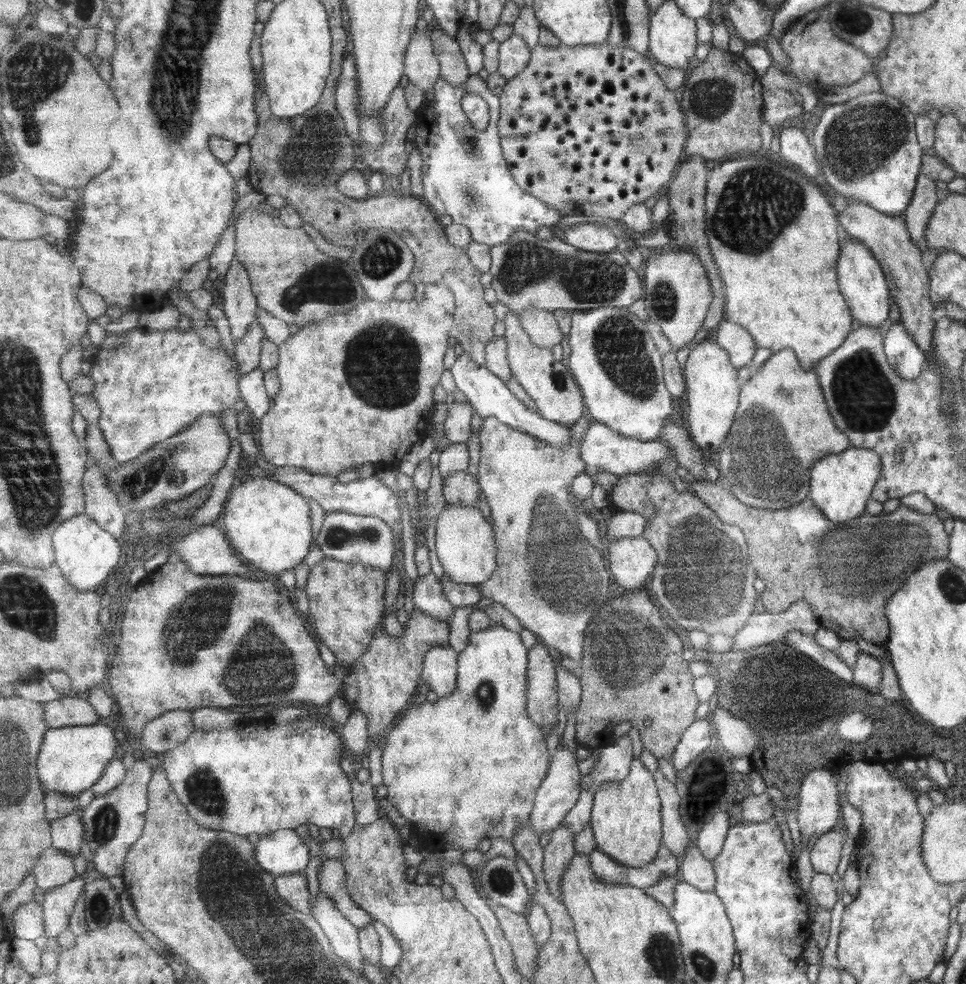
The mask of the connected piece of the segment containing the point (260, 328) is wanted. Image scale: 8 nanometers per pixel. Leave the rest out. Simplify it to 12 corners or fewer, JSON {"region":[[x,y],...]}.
{"region":[[252,323],[236,344],[241,372],[261,368],[267,330]]}

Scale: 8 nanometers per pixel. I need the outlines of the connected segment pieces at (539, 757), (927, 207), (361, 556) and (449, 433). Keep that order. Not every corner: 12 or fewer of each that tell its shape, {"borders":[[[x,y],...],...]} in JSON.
{"borders":[[[514,629],[398,718],[388,800],[428,842],[532,826],[553,756]],[[918,175],[902,216],[910,240],[926,246],[925,232],[941,199],[936,182]],[[328,515],[325,556],[384,571],[394,566],[395,530],[378,516]],[[455,402],[444,424],[444,444],[468,443],[475,407]]]}

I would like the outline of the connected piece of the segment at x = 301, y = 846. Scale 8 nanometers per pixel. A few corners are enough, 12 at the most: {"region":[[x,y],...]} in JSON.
{"region":[[295,829],[261,835],[261,866],[276,877],[304,873],[311,846]]}

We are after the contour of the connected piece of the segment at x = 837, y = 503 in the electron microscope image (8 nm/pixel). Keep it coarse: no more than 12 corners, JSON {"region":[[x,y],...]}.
{"region":[[848,447],[817,460],[808,503],[830,522],[858,518],[879,456]]}

